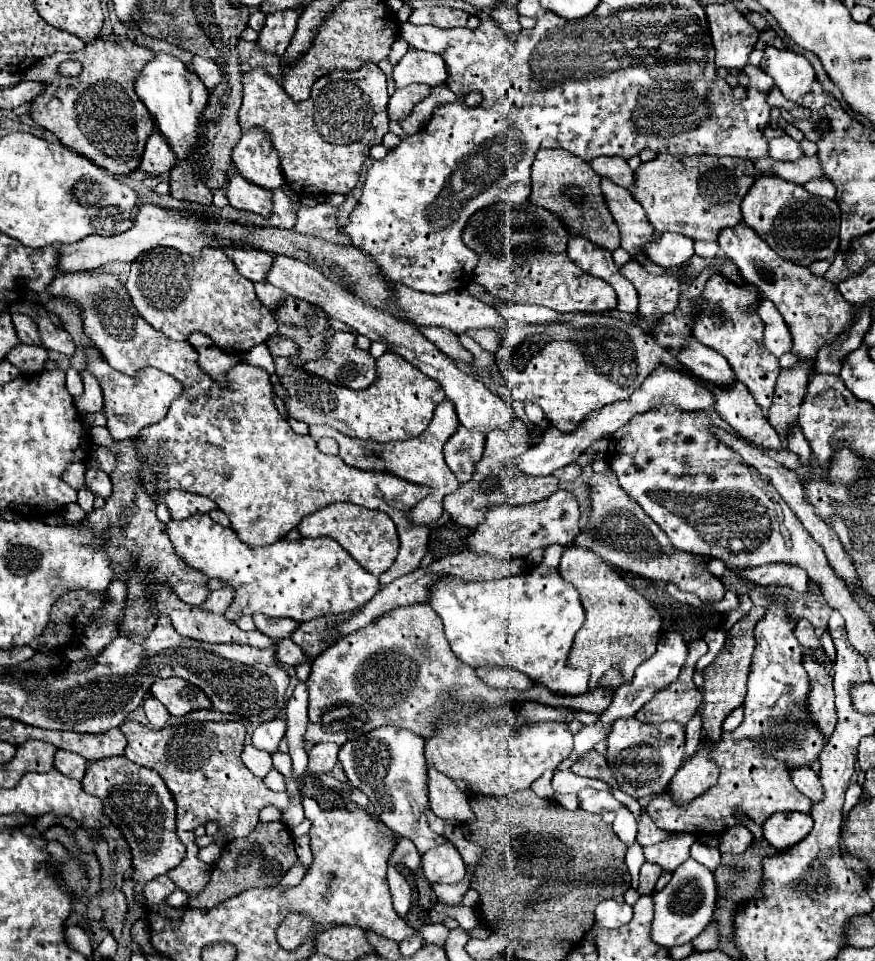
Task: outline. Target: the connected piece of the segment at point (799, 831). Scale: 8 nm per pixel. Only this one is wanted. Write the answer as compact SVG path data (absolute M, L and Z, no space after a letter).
M798 811L774 813L774 817L770 817L770 821L766 821L766 825L762 827L764 839L772 847L786 851L796 843L800 843L812 831L812 823L814 821L810 813L798 813Z

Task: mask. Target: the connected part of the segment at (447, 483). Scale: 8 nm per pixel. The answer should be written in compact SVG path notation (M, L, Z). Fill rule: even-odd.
M446 399L442 405L436 407L436 413L430 421L430 425L426 427L426 431L420 433L420 437L408 439L408 441L390 441L390 443L376 443L376 441L366 441L366 439L354 439L354 437L346 437L340 431L332 429L332 427L310 427L310 435L318 441L322 437L332 437L338 441L340 445L340 457L344 459L344 463L348 463L350 467L362 469L362 471L378 471L378 473L390 473L396 475L404 481L410 481L414 485L426 485L430 489L430 493L418 501L418 505L414 505L408 513L406 519L412 525L432 525L434 521L440 519L442 515L442 499L446 497L446 493L452 493L454 489L460 487L460 483L456 483L454 473L448 469L448 465L444 463L442 457L442 447L448 441L448 437L458 429L458 417L456 417L456 425L454 425L454 405L450 405L450 401Z

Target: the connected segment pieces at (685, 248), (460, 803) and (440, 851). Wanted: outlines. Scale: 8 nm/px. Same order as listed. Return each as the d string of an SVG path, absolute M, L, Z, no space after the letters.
M662 233L658 239L646 245L646 257L668 271L686 267L692 255L694 255L694 241L678 233Z
M428 765L428 801L430 809L440 819L458 819L466 823L476 819L468 805L468 795L462 793L454 781L438 773L432 765Z
M450 841L437 849L428 850L422 856L422 867L424 875L432 883L458 883L466 871L460 853Z

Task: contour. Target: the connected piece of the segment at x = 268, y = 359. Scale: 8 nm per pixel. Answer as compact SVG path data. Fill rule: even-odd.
M262 343L262 345L256 345L256 347L254 347L254 349L250 349L248 353L244 353L240 361L242 361L242 363L246 363L246 365L262 367L262 369L266 369L268 373L274 373L272 355L270 355L270 351L266 349L266 345L264 345L264 343Z

